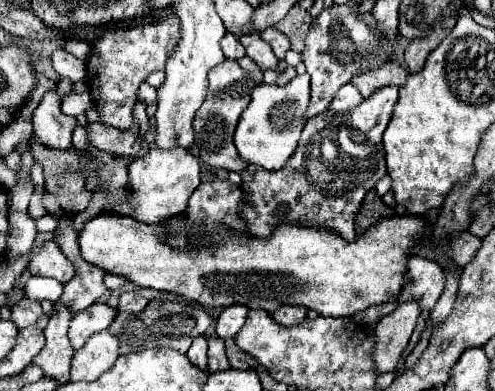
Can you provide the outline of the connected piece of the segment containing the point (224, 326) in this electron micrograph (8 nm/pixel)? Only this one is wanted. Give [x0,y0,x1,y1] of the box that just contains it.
[216,305,248,339]

